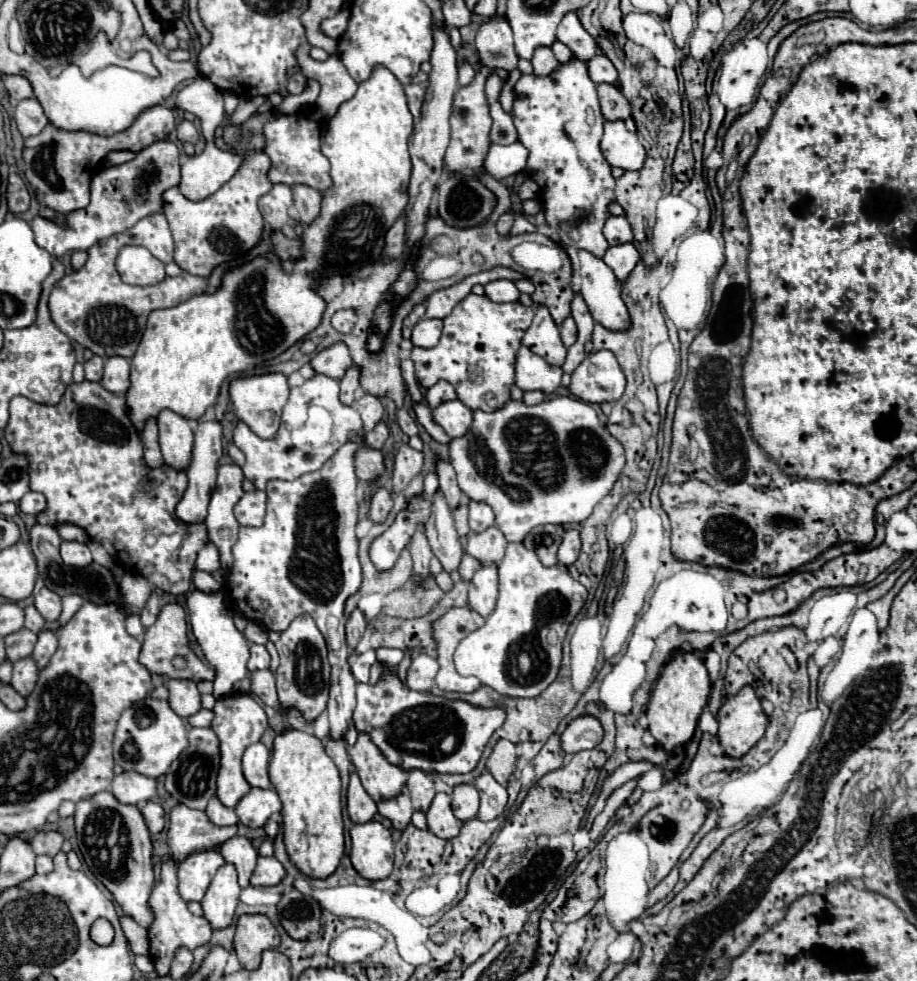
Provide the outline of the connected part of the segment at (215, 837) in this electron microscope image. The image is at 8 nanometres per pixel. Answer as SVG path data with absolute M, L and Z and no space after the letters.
M177 804L169 814L167 844L175 860L185 860L189 854L217 850L225 840L237 834L237 826L215 826L205 812Z

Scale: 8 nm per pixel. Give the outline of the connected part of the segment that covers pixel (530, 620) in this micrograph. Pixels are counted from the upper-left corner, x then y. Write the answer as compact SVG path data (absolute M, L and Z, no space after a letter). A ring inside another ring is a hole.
M509 544L499 564L499 600L487 622L467 634L453 662L461 676L477 676L503 696L535 698L555 678L561 664L561 646L571 620L583 608L587 588L559 566L543 566L523 544Z

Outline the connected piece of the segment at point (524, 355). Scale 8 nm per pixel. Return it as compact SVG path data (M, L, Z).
M521 346L515 356L515 384L523 390L541 390L545 394L555 392L561 386L563 370L547 364L541 356L533 354L527 346Z

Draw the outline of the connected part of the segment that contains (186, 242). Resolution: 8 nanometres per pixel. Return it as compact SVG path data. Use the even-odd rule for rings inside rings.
M245 154L235 176L215 194L199 202L181 196L179 188L169 188L165 192L165 216L175 240L175 262L185 272L205 278L215 266L241 258L241 250L251 250L261 240L263 218L257 208L257 200L273 186L267 178L269 166L271 162L267 154Z

